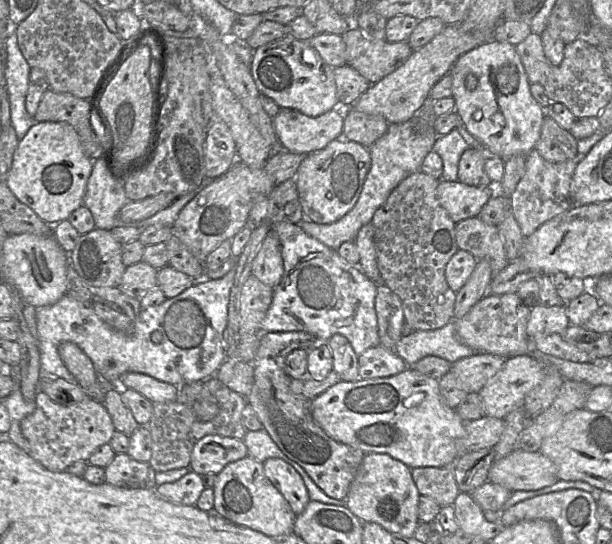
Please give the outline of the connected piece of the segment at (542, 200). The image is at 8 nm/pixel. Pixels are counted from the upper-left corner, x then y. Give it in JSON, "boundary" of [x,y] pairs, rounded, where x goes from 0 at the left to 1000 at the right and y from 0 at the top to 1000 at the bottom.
{"boundary":[[[873,272],[859,287],[859,314],[833,358],[835,388],[855,434],[868,434],[882,415],[938,381],[931,342],[949,287],[917,300],[892,296]]]}

